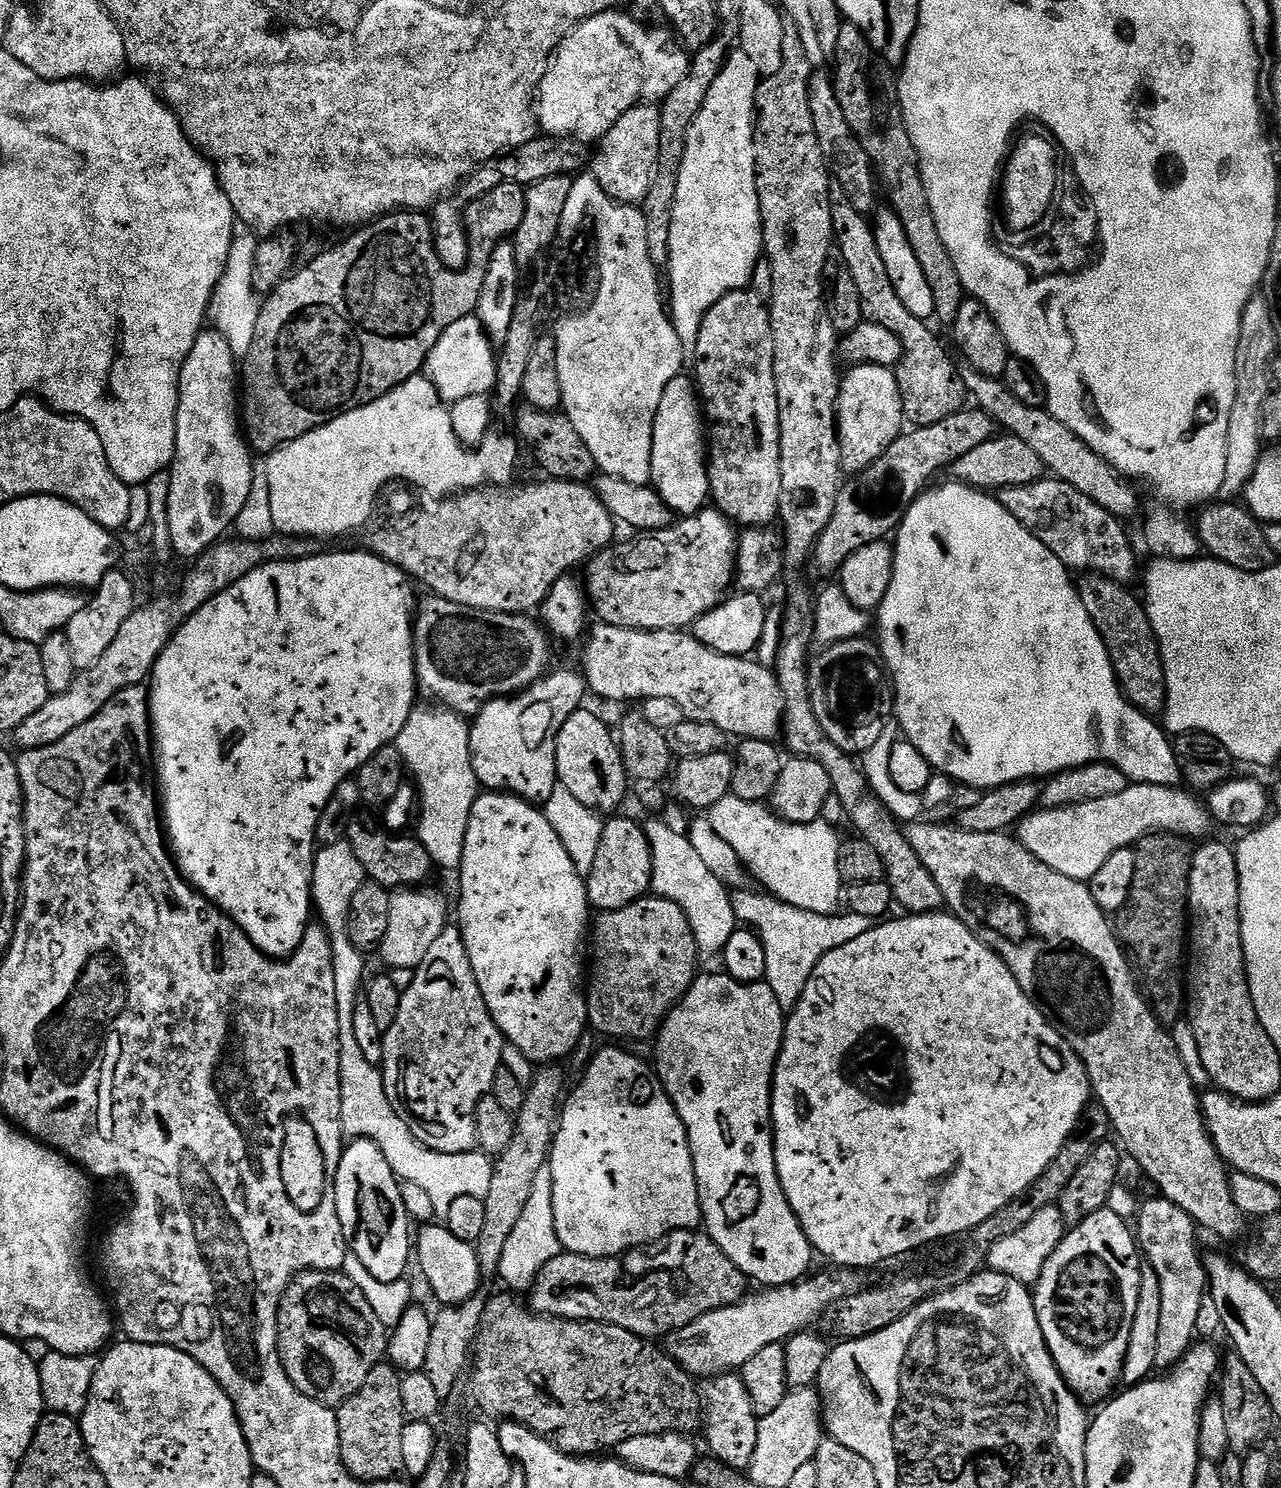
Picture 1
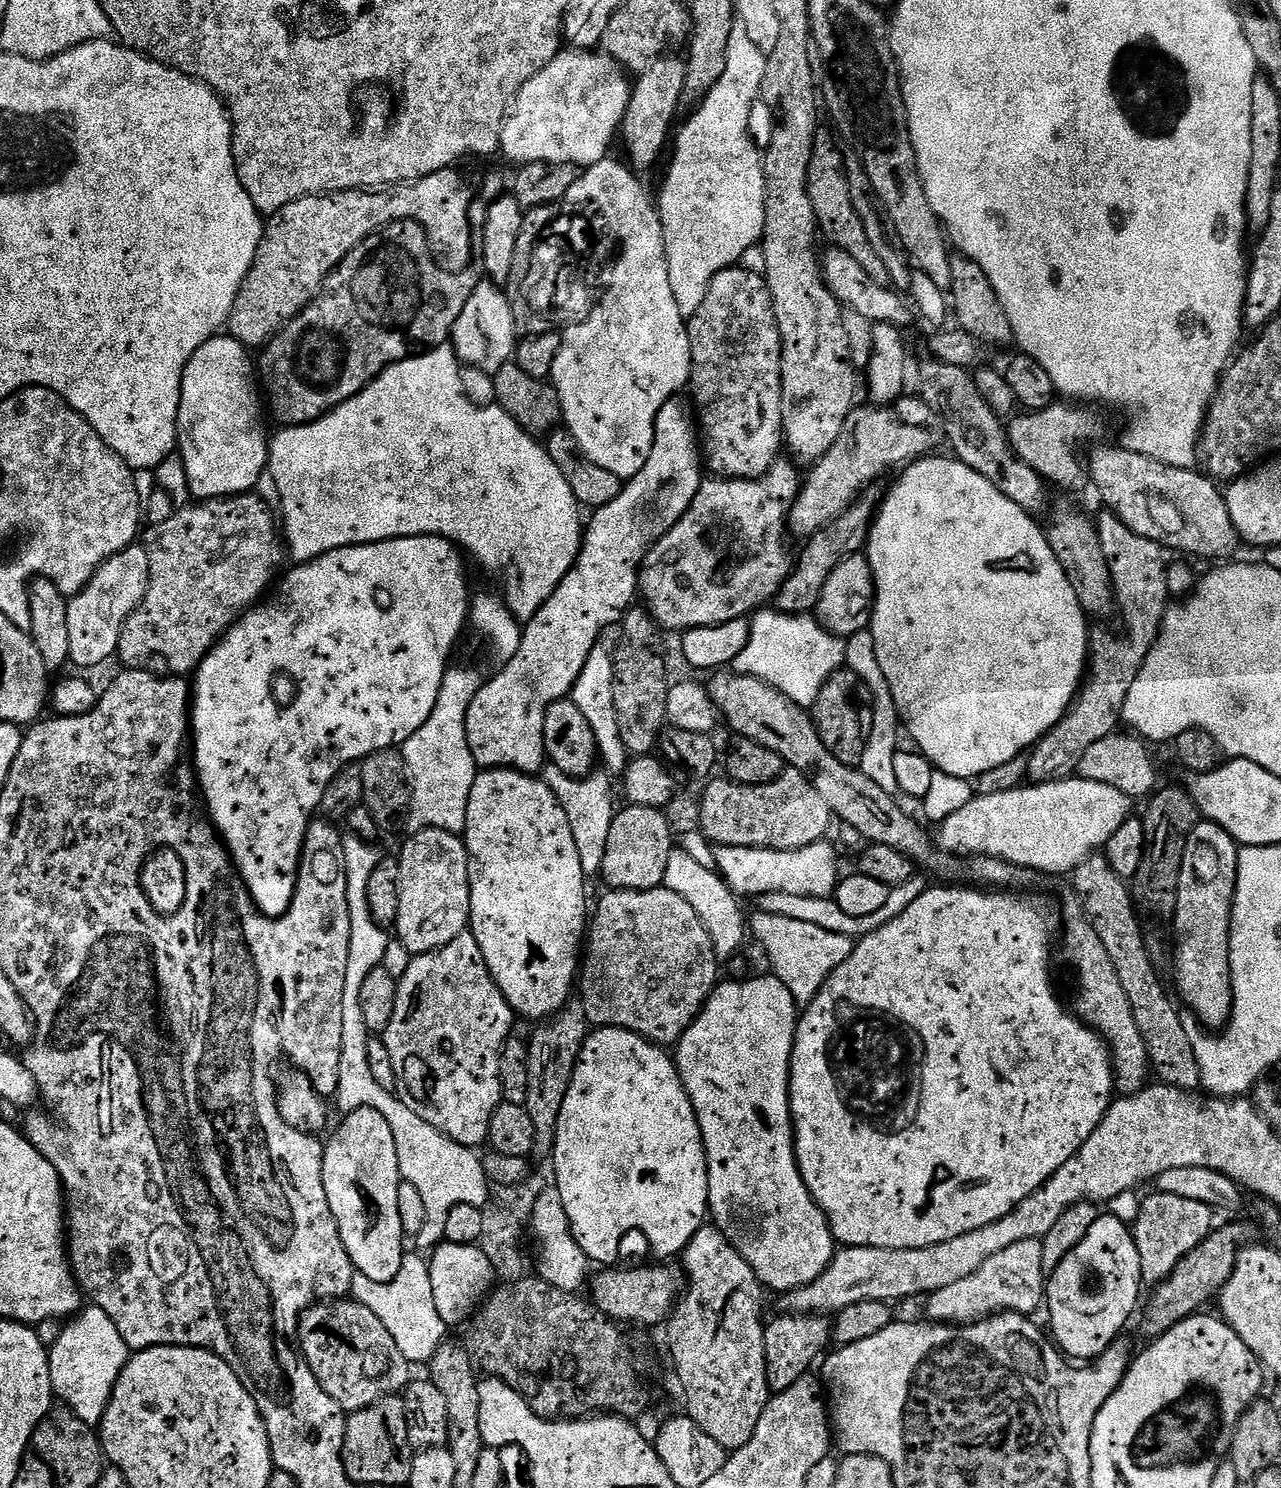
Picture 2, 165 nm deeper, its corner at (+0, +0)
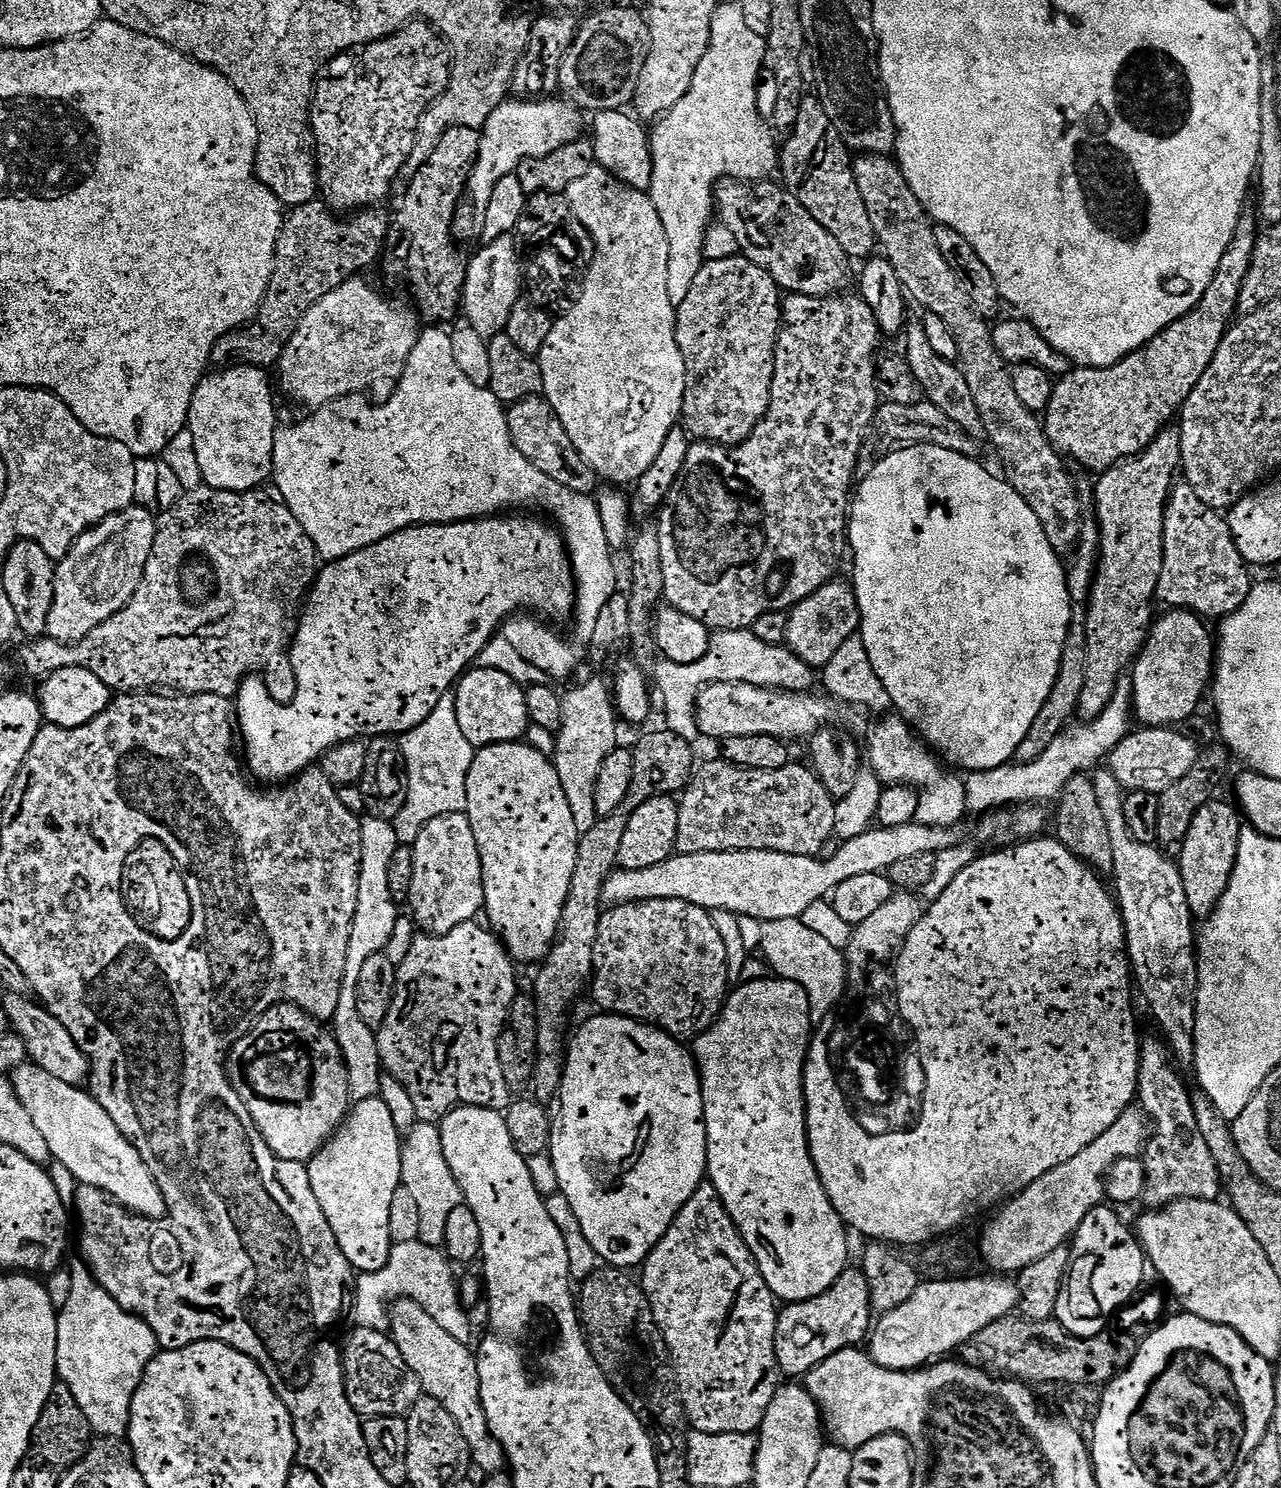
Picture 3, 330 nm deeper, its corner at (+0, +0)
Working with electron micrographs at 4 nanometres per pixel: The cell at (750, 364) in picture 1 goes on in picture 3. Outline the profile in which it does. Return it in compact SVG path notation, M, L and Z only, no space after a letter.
M742 254L730 258L718 258L717 260L705 259L704 265L694 274L694 283L690 286L690 294L682 298L682 302L676 309L676 337L678 338L678 350L682 350L686 362L686 394L684 395L683 427L689 437L700 442L715 442L729 446L740 444L758 426L758 422L766 414L766 410L772 401L772 379L774 378L774 358L776 357L776 339L780 333L782 323L782 289L776 285L774 278L762 270L754 262L750 262Z

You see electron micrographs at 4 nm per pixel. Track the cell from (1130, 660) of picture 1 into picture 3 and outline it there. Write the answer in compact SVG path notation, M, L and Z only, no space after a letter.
M866 152L853 159L852 169L858 182L858 194L862 194L862 202L866 202L866 211L870 213L870 222L876 231L879 247L894 266L894 274L898 274L898 278L903 282L905 293L913 301L916 299L924 312L938 314L938 318L942 318L942 322L946 322L946 326L952 332L960 355L958 367L966 378L966 386L970 386L974 394L974 406L978 406L978 414L984 423L984 436L992 443L992 448L1000 459L999 471L1003 479L1007 480L1012 489L1024 499L1026 506L1030 506L1030 510L1038 514L1038 522L1042 522L1042 530L1046 530L1046 538L1052 543L1052 547L1063 550L1068 543L1071 545L1077 539L1078 529L1082 524L1080 500L1076 497L1076 490L1068 478L1067 470L1064 469L1065 457L1061 456L1056 447L1048 441L1041 417L1035 412L1026 410L1018 394L1014 394L1011 367L998 354L998 346L992 336L989 321L976 311L972 297L962 283L957 269L952 268L950 262L946 262L942 250L938 250L938 238L933 221L924 211L922 202L918 202L914 190L910 190L899 164L891 155L875 156Z

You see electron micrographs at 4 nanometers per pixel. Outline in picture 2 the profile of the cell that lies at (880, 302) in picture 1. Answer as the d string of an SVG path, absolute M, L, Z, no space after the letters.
M824 130L817 131L814 150L810 154L808 193L810 204L814 206L816 223L823 239L825 236L831 247L840 248L846 254L850 254L850 258L854 258L854 262L858 262L858 266L862 266L862 270L866 270L866 274L874 278L874 282L888 284L886 265L883 264L882 258L878 258L874 246L870 246L870 241L866 238L866 229L862 227L862 218L858 218L858 210L854 210L854 202L850 199L850 186L846 182L844 169L845 149L840 148L841 141L833 136Z

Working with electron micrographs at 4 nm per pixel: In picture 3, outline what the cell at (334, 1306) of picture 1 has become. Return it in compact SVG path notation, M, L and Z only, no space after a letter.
M357 1327L356 1333L342 1348L344 1385L350 1406L362 1418L370 1416L404 1416L422 1395L420 1379L406 1366L406 1358L398 1350L391 1335L378 1328Z

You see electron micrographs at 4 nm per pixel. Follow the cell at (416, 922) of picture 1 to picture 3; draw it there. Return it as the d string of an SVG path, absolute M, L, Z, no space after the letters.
M468 813L442 814L434 818L434 822L426 822L422 834L418 834L410 847L414 858L414 882L410 882L406 904L412 907L419 931L441 936L475 921L484 907L484 883L478 842L474 842Z

